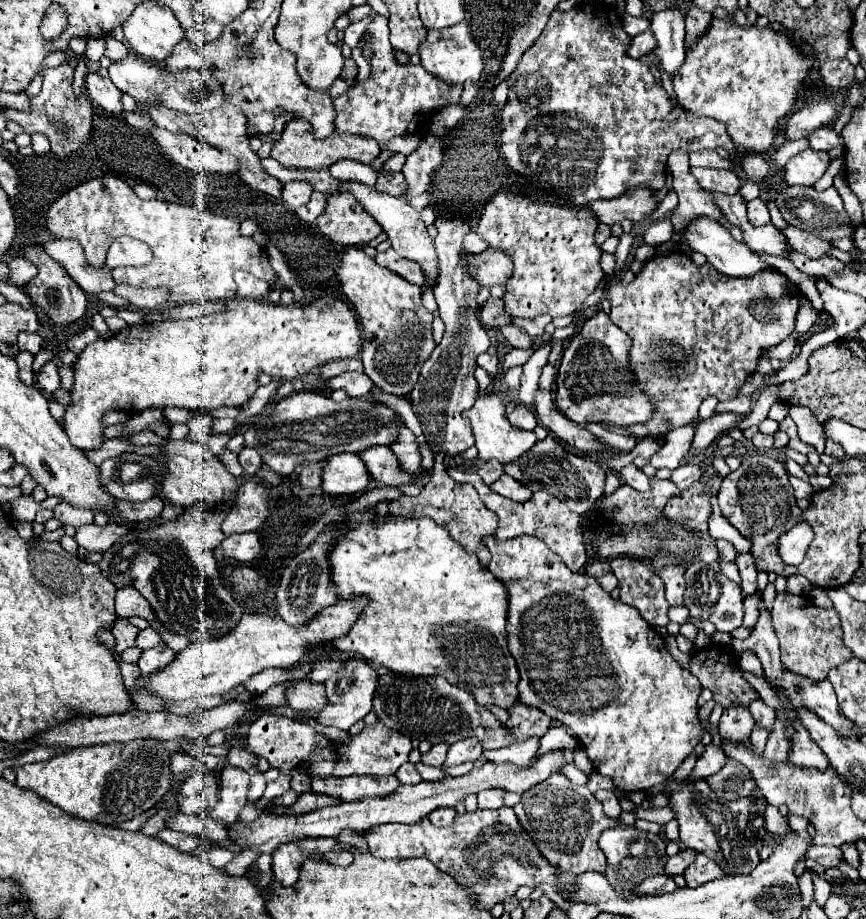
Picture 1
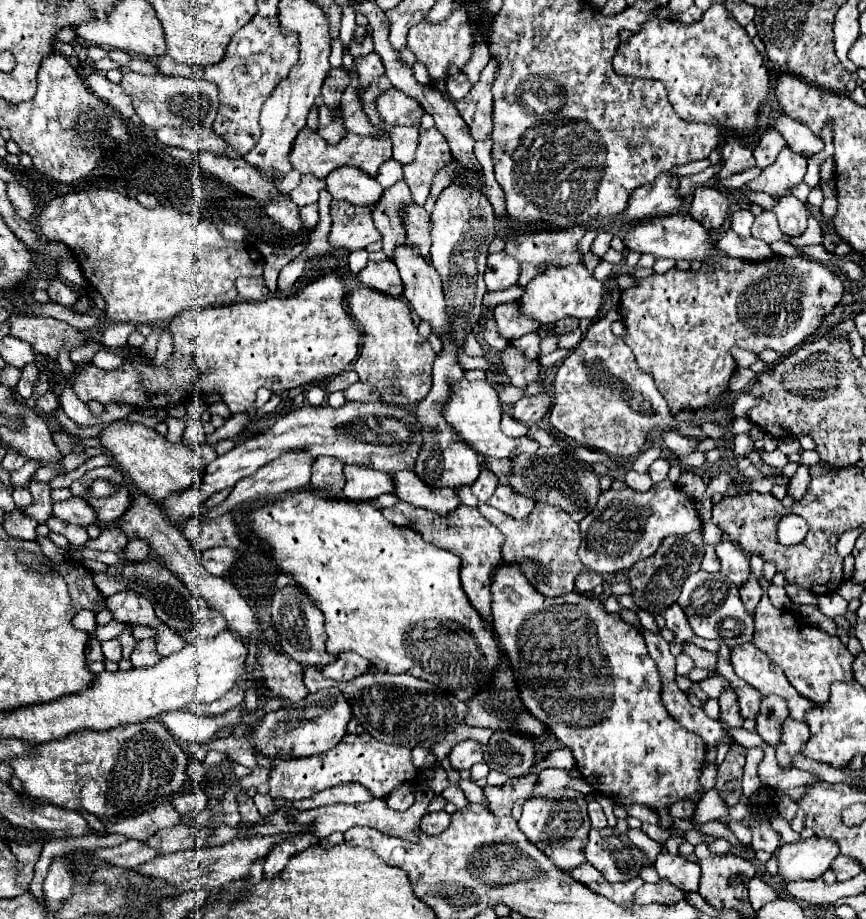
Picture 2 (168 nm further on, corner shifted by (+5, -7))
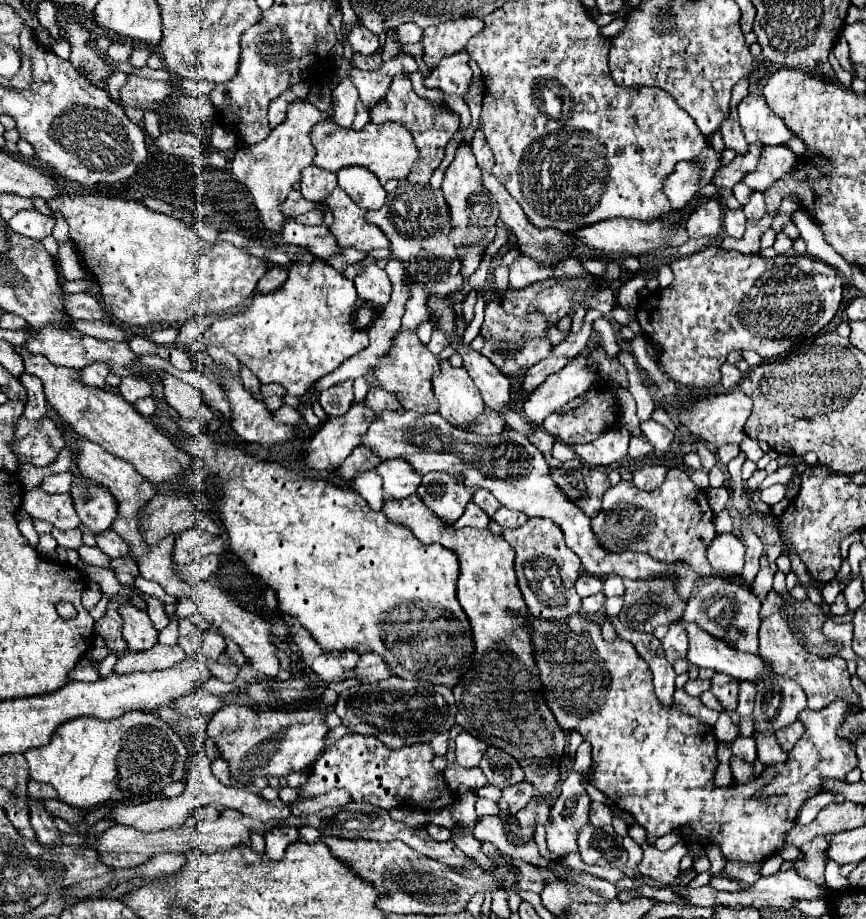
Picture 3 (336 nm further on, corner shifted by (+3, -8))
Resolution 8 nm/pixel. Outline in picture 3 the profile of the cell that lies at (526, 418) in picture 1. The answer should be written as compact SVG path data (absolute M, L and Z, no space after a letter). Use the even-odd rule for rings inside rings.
M580 353L570 359L568 365L548 377L524 403L522 415L534 427L540 427L546 415L562 409L568 401L576 399L580 393L588 391L596 383L596 375L588 369L588 353Z

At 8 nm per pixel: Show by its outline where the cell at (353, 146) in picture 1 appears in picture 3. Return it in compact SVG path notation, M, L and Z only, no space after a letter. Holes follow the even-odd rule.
M320 121L318 125L314 125L310 139L316 147L316 167L336 173L344 167L360 165L370 169L380 179L380 183L386 183L390 179L404 179L410 173L412 163L418 159L418 149L412 141L412 135L400 123L366 123L362 131L352 131L336 125L334 121Z

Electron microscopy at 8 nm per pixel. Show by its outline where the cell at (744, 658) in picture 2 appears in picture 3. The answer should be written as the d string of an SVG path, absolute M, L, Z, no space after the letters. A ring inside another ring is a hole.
M694 623L682 625L690 639L688 659L692 665L710 667L720 673L732 675L738 681L746 679L752 683L758 683L758 677L766 675L766 663L758 655L730 649L722 639L712 637Z

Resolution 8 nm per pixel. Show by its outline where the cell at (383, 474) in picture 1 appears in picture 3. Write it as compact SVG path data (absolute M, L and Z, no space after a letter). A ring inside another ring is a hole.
M470 501L470 505L466 505L462 517L458 521L454 521L454 529L462 529L462 527L478 527L478 529L484 529L488 527L488 517L486 513L482 513L482 509L478 509L478 505L474 505L474 501Z

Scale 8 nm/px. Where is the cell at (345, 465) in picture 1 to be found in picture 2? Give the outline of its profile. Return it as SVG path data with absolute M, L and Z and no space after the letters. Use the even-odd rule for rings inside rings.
M370 464L344 466L346 486L342 494L352 502L376 500L382 494L394 494L394 478L386 472L374 470Z

